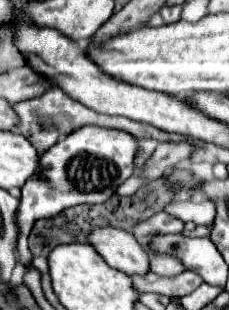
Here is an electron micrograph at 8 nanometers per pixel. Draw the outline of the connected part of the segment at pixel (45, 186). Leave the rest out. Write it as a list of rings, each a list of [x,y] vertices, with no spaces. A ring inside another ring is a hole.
[[[84,125],[62,137],[56,145],[52,145],[40,157],[40,167],[46,179],[30,179],[22,187],[22,199],[16,211],[20,263],[26,267],[32,261],[28,249],[28,235],[34,221],[58,215],[60,211],[74,205],[104,203],[116,193],[118,185],[122,185],[134,173],[136,151],[138,145],[132,135],[128,135],[126,131],[106,129],[98,125]]]

